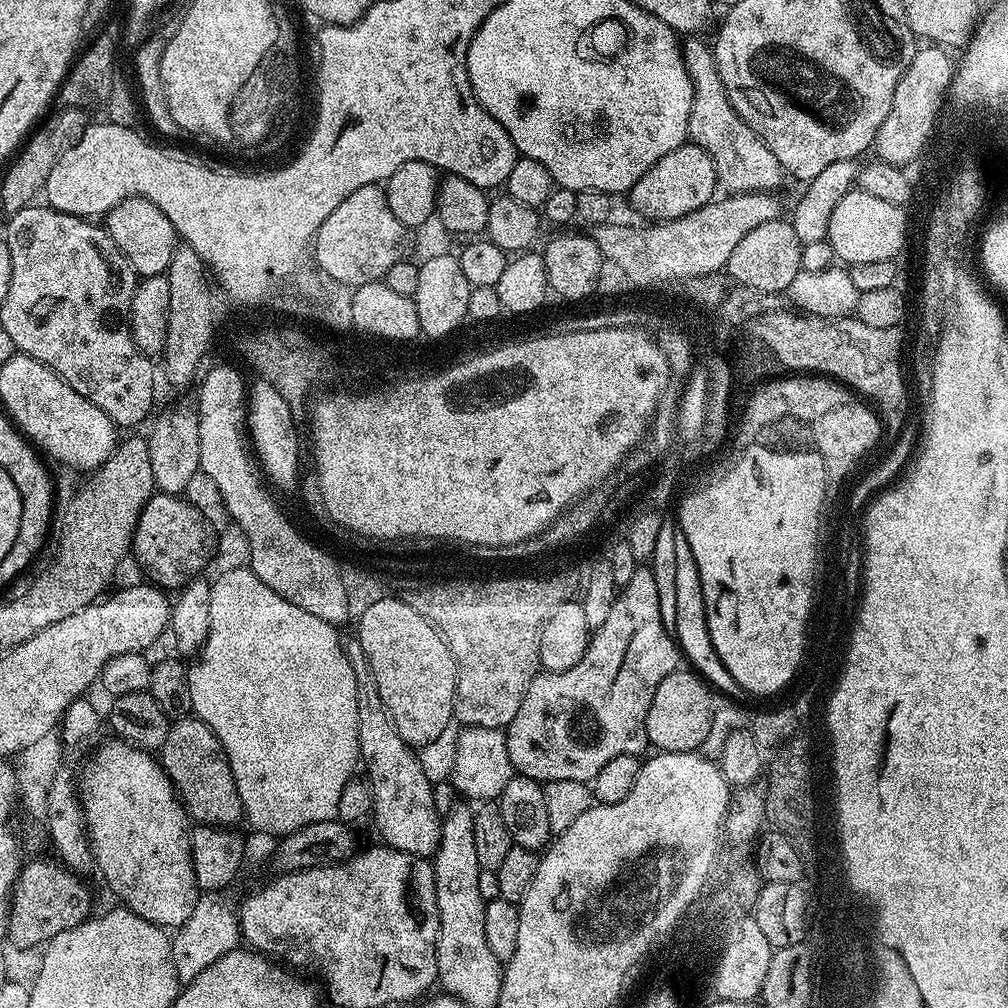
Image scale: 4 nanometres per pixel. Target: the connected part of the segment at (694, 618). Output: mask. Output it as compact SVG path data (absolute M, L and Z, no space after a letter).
M677 531L678 538L678 610L674 613L674 639L682 653L683 659L688 660L693 669L717 693L721 692L726 699L732 700L728 702L740 702L745 699L746 693L744 687L733 678L730 670L726 670L726 666L722 662L722 658L718 658L718 654L714 650L714 642L710 638L710 630L706 622L706 598L702 598L702 578L698 574L698 562L694 562L694 554L690 550L690 542L686 542L686 534Z

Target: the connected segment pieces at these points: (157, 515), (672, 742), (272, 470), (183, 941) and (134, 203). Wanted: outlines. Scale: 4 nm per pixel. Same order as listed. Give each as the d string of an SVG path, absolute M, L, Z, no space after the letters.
M153 494L136 523L130 552L143 568L145 577L155 587L161 590L179 590L197 579L207 564L213 563L217 539L216 525L209 522L202 514L202 510L198 510L187 498L181 498L179 495Z
M677 670L662 678L662 683L658 685L658 691L654 694L654 702L650 702L650 714L646 714L649 745L661 752L697 751L710 734L714 717L713 693L709 685L695 671L684 671Z
M257 379L246 396L246 428L255 459L269 481L290 490L297 487L298 479L298 428L293 409L285 402L281 389L267 379Z
M201 893L190 918L175 931L171 939L171 957L174 958L175 972L181 985L189 984L218 958L239 947L239 917L235 909L228 906L225 898L223 893Z
M127 196L109 210L107 220L106 230L114 246L118 246L120 253L128 259L137 277L162 276L167 273L178 237L170 218L166 218L166 214L162 214L154 202L144 196Z

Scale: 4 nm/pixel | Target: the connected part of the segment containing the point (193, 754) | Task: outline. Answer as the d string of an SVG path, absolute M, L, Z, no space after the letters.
M195 715L173 719L168 725L166 742L158 750L158 759L164 772L176 785L184 811L193 821L217 826L236 826L244 820L242 798L238 798L238 786L234 786L234 774L222 750L222 742Z

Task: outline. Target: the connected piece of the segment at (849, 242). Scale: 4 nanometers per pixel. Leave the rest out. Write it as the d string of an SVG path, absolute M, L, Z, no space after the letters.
M849 190L834 206L826 244L832 247L833 254L840 259L837 261L848 266L858 262L896 260L899 252L903 248L905 251L906 248L907 222L905 217L905 209L897 204L882 202L882 198L874 198L874 194Z

